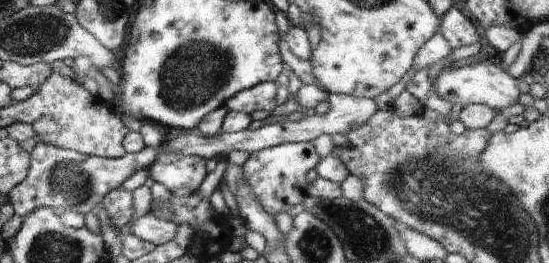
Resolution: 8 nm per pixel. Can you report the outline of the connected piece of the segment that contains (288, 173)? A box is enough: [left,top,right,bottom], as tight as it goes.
[241,142,319,217]

